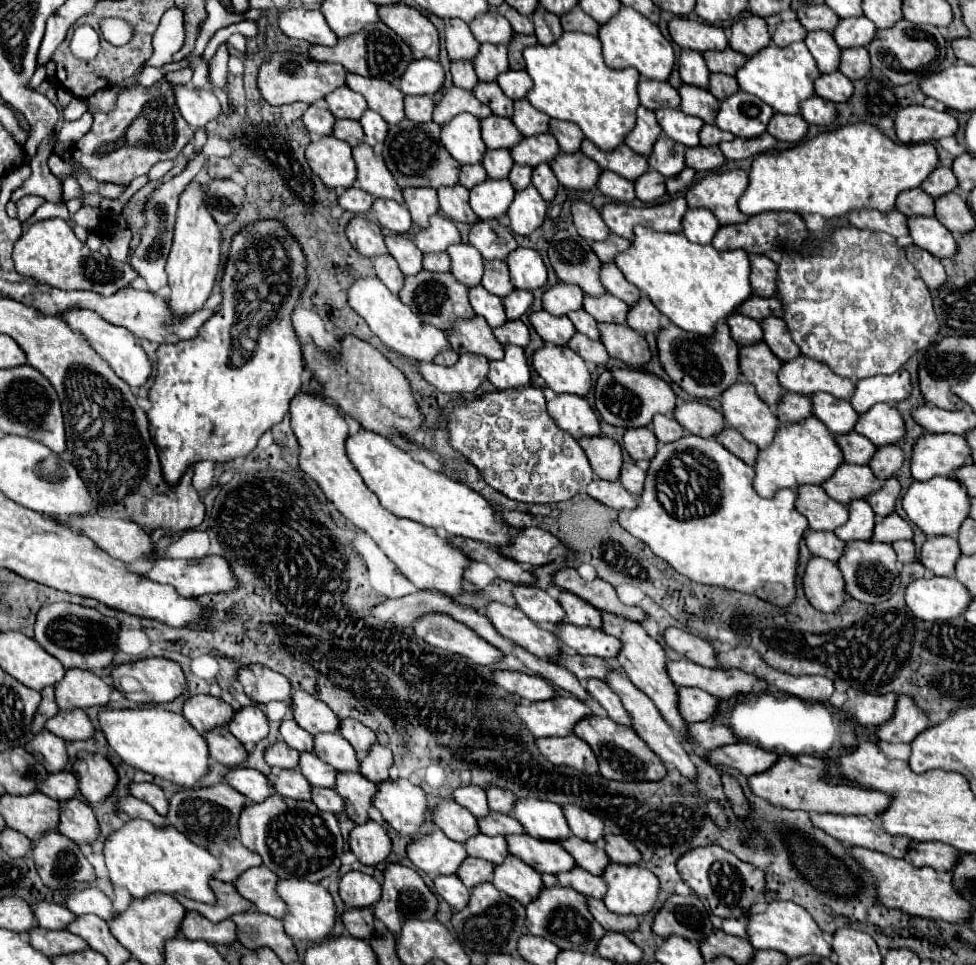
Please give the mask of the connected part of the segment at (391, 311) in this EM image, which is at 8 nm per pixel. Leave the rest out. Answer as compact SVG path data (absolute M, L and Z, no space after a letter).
M359 278L351 288L349 288L349 306L365 318L365 322L369 324L369 328L373 330L375 336L379 336L379 340L389 346L391 350L413 358L417 362L433 362L433 358L443 352L449 350L449 340L445 336L445 332L437 330L435 326L423 324L421 318L417 318L409 306L405 306L397 294L393 294L391 290L387 290L385 284L381 284L377 278Z

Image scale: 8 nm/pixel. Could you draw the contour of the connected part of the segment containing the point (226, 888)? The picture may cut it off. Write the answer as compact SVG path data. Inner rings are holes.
M213 880L211 888L217 896L215 904L201 904L201 902L193 902L193 900L181 898L181 896L177 896L177 900L187 910L197 910L199 914L203 914L205 918L209 918L213 922L221 922L221 920L227 920L227 918L239 914L239 912L249 912L255 908L251 902L245 902L245 898L241 898L241 894L237 894L237 888L233 884Z

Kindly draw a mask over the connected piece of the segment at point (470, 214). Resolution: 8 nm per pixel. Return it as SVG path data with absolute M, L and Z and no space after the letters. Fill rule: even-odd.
M461 184L453 188L439 188L439 206L441 212L451 218L453 222L463 222L463 224L473 224L477 222L477 214L469 206L469 190L463 188Z

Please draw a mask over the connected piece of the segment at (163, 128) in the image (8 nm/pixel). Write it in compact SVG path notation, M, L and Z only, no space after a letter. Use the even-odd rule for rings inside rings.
M165 76L155 82L153 86L145 88L145 86L137 86L131 88L129 92L123 92L117 100L117 108L113 112L107 114L95 114L95 122L91 126L91 130L73 144L71 148L71 160L73 164L65 162L59 154L51 154L49 156L49 168L51 172L59 178L59 180L67 180L67 178L75 178L75 164L81 166L81 170L85 174L89 174L91 178L99 180L99 182L113 182L113 184L129 184L133 178L137 178L139 174L147 174L151 170L151 166L155 166L161 160L175 160L177 154L183 150L183 146L195 136L193 128L181 118L181 112L177 110L175 98L173 98L173 90L175 84L169 82Z

